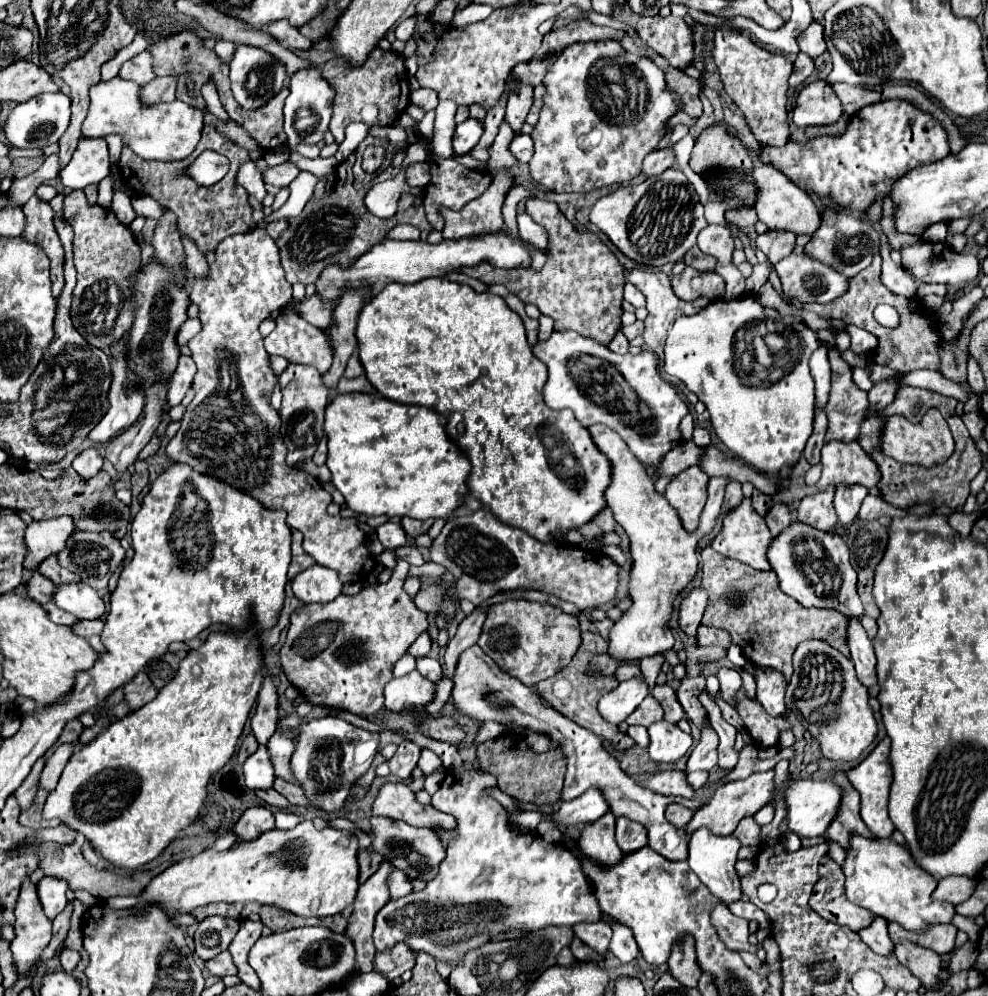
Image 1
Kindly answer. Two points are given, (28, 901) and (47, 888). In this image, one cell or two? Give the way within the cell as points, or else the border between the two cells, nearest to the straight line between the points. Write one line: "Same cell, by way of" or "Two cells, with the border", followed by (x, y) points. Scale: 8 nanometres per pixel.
Two cells, with the border (36, 885), (39, 901), (43, 906), (45, 915), (47, 915), (47, 917), (50, 917), (52, 920)

